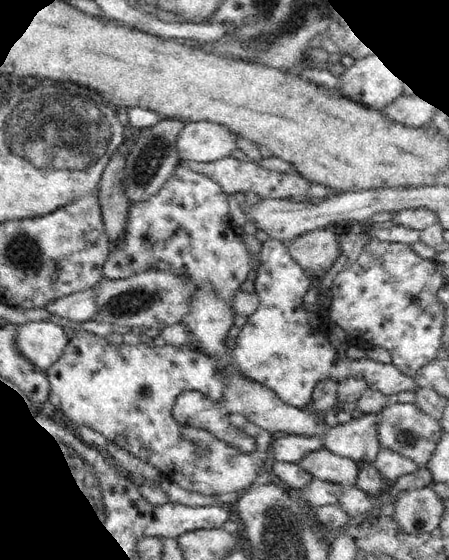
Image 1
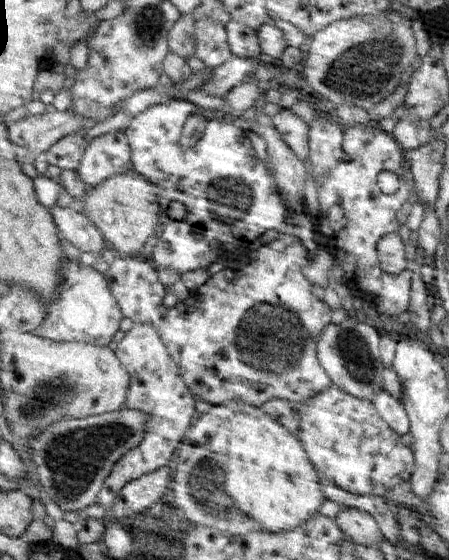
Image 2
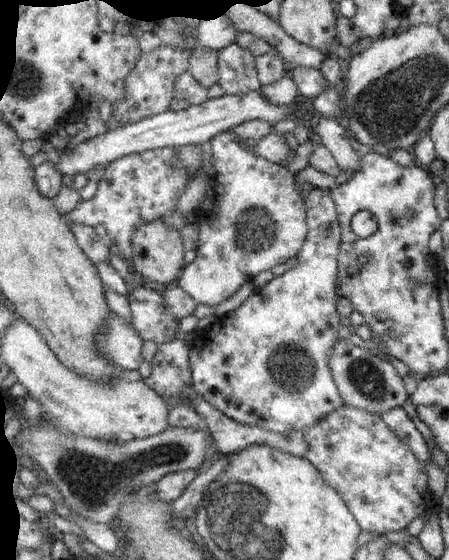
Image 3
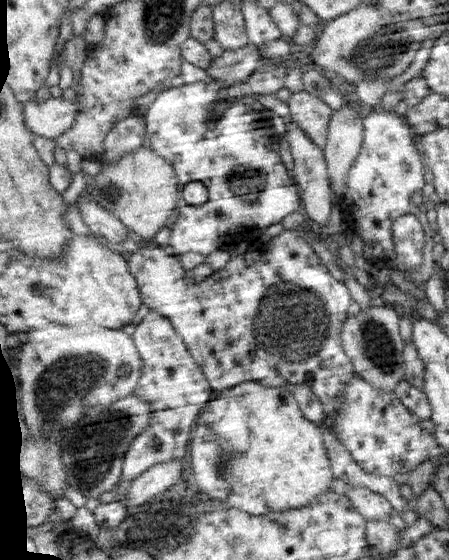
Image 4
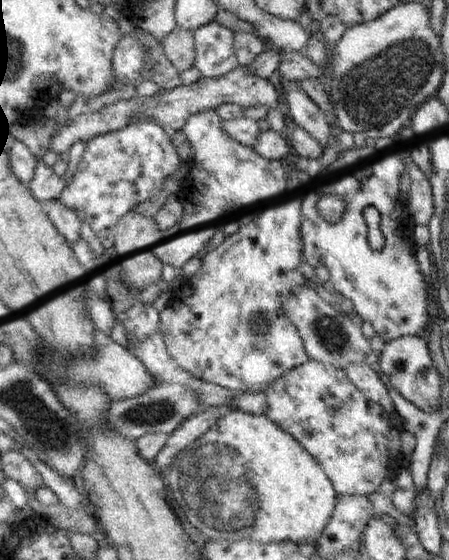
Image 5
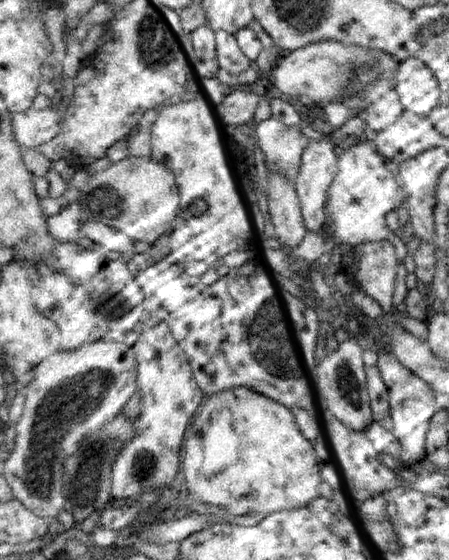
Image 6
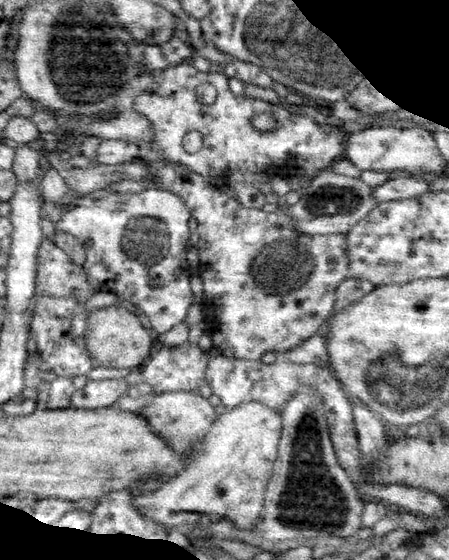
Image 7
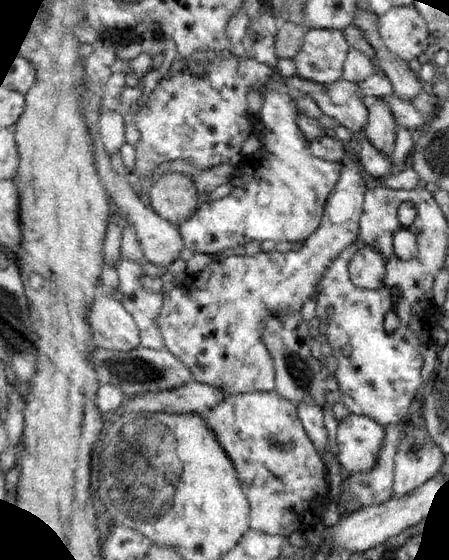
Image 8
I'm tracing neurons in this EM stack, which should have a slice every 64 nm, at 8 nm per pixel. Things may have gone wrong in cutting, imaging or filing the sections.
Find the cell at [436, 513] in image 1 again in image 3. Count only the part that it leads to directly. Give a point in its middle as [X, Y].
[310, 18]

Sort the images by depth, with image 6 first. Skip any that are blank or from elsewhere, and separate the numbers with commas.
6, 4, 2, 7, 3, 5, 8, 1

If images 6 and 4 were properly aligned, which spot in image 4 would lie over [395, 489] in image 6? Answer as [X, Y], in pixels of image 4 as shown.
[434, 457]

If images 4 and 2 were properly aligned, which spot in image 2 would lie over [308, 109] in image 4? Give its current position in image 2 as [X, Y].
[290, 126]

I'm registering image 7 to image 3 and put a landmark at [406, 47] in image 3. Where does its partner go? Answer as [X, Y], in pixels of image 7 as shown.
[32, 30]

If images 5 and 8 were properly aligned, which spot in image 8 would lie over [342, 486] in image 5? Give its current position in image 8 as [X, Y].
[256, 521]

